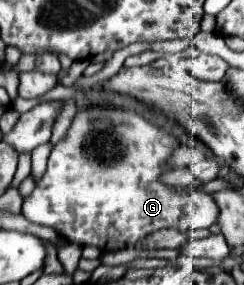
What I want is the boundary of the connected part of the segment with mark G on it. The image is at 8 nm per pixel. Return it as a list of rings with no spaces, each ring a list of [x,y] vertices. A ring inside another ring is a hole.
[[[104,107],[78,111],[66,139],[52,149],[44,177],[36,183],[34,193],[24,199],[22,215],[32,223],[54,227],[58,235],[70,243],[78,243],[82,247],[94,245],[102,251],[134,247],[144,235],[166,227],[180,231],[209,229],[212,223],[216,223],[218,207],[208,193],[200,191],[184,195],[174,187],[162,185],[158,179],[164,173],[166,159],[172,155],[174,147],[176,141],[170,135],[132,111]]]

